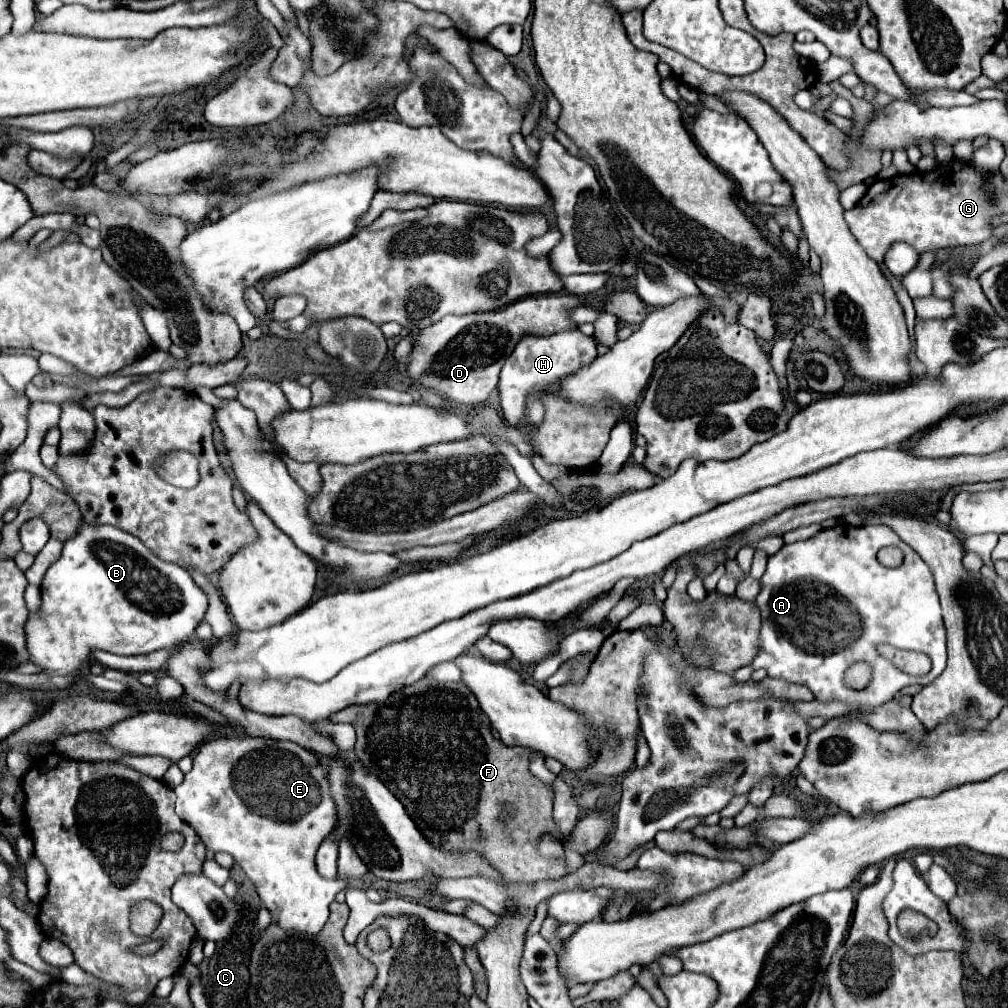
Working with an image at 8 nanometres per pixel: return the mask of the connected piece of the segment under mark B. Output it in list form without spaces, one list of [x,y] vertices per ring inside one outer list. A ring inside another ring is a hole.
[[[83,523],[79,533],[63,545],[63,553],[61,553],[59,561],[55,561],[47,569],[47,573],[43,577],[43,583],[41,583],[41,601],[43,601],[41,603],[41,615],[31,615],[29,623],[27,623],[27,645],[29,645],[31,661],[39,663],[39,667],[45,667],[47,675],[71,675],[71,673],[79,671],[83,661],[91,659],[93,649],[111,651],[115,655],[145,655],[145,653],[157,651],[157,649],[171,649],[171,647],[179,645],[179,641],[187,641],[195,633],[195,629],[203,623],[207,607],[209,607],[209,599],[207,599],[205,591],[195,585],[195,581],[191,579],[191,575],[183,567],[159,561],[159,557],[155,557],[143,543],[135,541],[135,537],[131,537],[129,533],[119,531],[117,527],[109,527],[109,525],[93,527],[93,525],[87,525],[87,523]]]

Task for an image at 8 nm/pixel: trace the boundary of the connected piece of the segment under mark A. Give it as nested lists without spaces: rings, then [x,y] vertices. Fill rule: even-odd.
[[[839,523],[831,529],[819,531],[815,537],[807,541],[795,541],[783,545],[775,555],[769,555],[767,569],[761,577],[761,591],[755,599],[757,607],[761,609],[761,635],[759,635],[759,653],[753,659],[753,669],[765,669],[769,677],[785,679],[797,685],[805,685],[813,691],[815,699],[821,703],[829,701],[843,701],[853,707],[877,707],[891,701],[903,687],[907,685],[929,685],[935,677],[939,677],[945,669],[947,653],[945,653],[945,625],[939,607],[939,595],[935,593],[935,583],[931,571],[921,561],[921,557],[903,541],[899,541],[897,533],[891,533],[887,527],[875,525],[861,525],[853,527],[847,523]],[[895,545],[903,551],[903,563],[895,569],[883,567],[877,561],[877,551],[881,547]],[[869,639],[875,639],[871,643]],[[885,643],[905,649],[905,651],[919,651],[925,653],[933,669],[925,677],[911,677],[899,671],[891,661],[881,657],[875,645]],[[857,661],[865,661],[873,667],[871,685],[863,691],[853,691],[843,681],[843,671]]]

